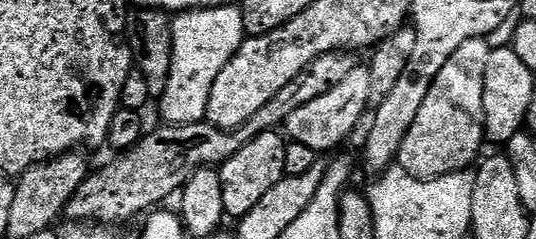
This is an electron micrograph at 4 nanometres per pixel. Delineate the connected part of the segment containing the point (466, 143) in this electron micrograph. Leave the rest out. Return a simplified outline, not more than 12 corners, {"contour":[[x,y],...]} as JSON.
{"contour":[[483,37],[450,55],[402,139],[399,168],[432,181],[486,141]]}

